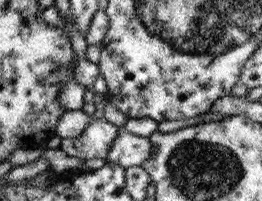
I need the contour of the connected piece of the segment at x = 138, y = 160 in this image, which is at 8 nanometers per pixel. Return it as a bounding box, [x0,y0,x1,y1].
[106,129,151,169]

